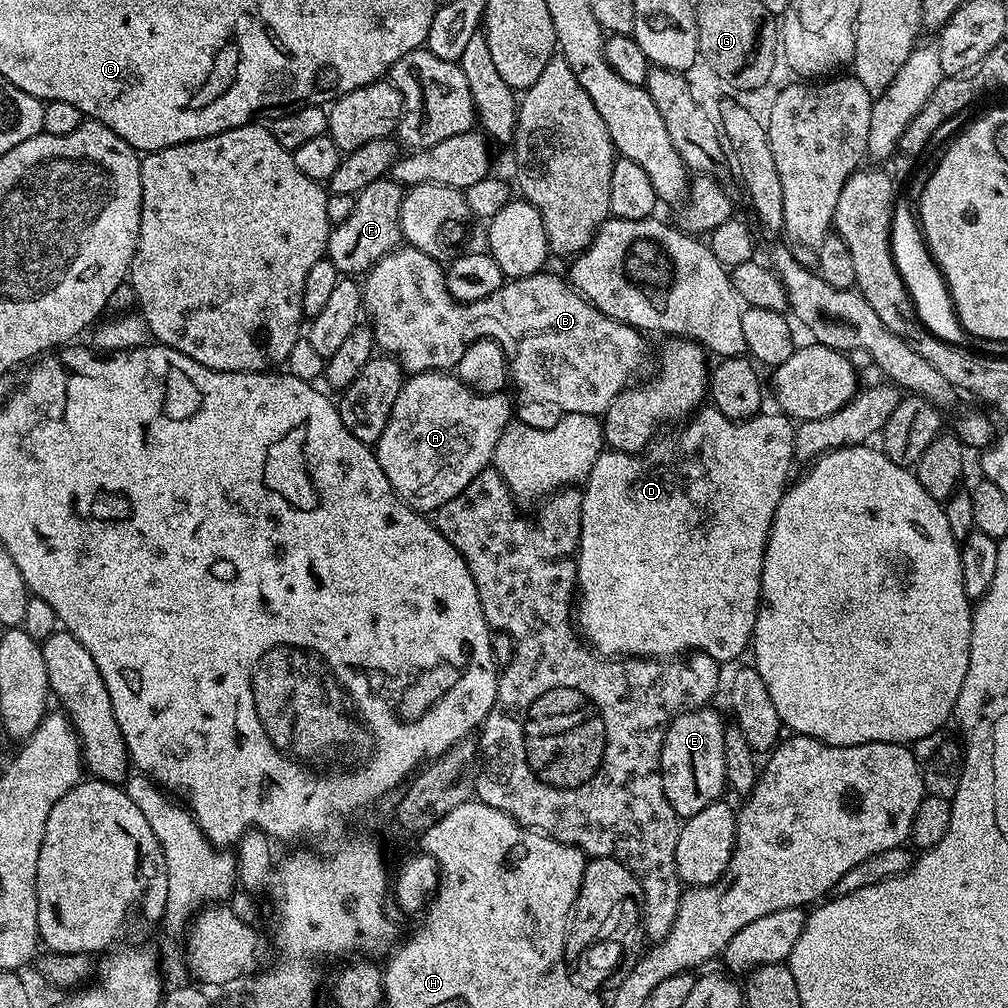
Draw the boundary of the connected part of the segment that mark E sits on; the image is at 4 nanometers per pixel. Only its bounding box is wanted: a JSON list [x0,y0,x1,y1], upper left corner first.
[660,706,726,818]

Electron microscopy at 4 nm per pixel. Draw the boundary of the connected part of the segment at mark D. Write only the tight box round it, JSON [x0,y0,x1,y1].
[574,406,796,662]

